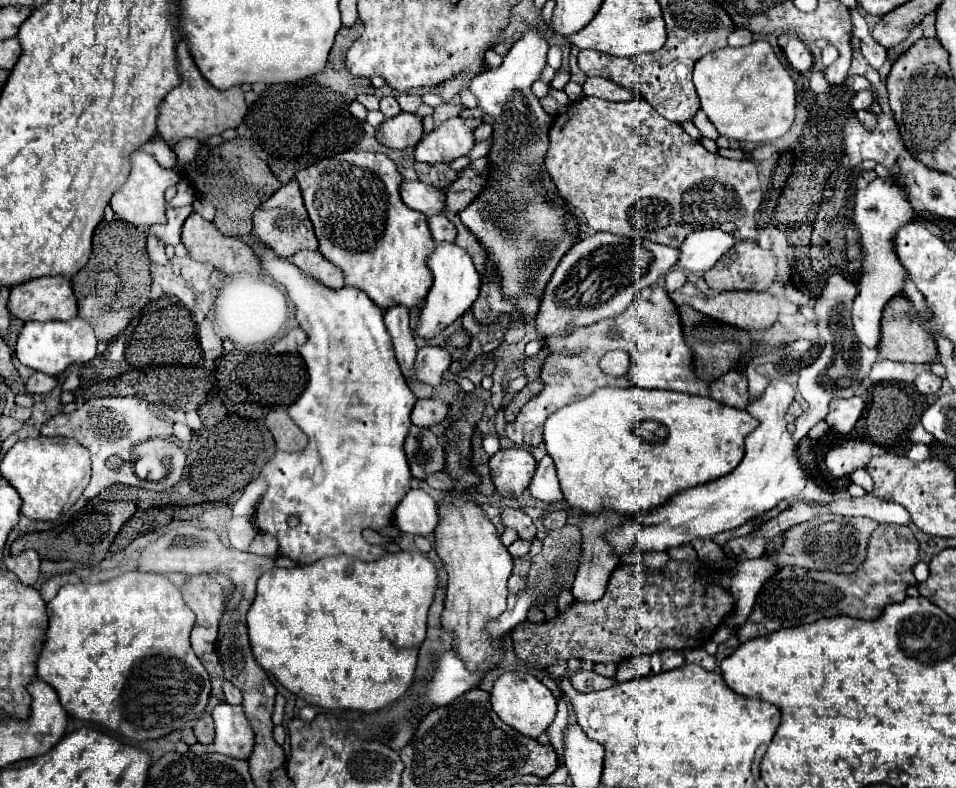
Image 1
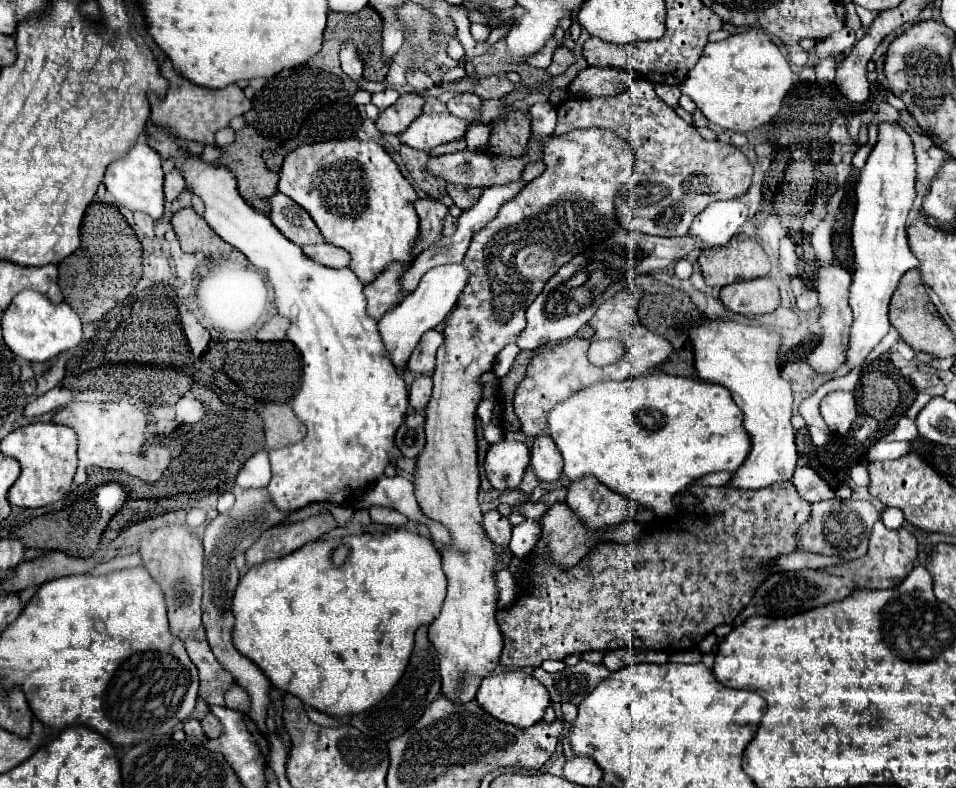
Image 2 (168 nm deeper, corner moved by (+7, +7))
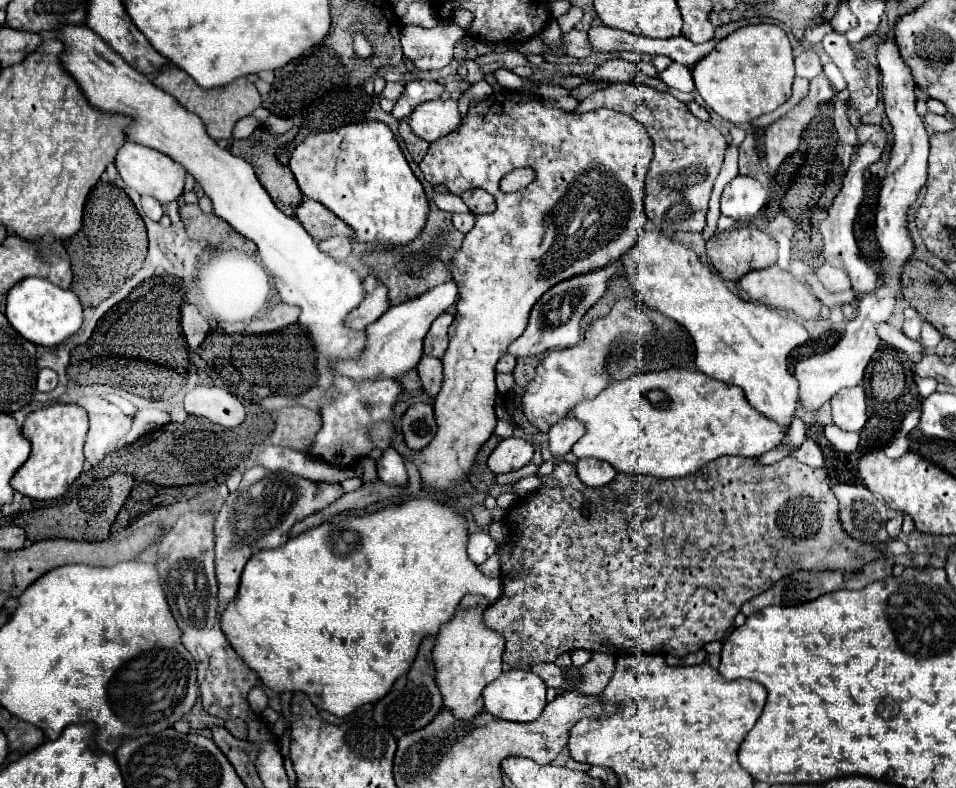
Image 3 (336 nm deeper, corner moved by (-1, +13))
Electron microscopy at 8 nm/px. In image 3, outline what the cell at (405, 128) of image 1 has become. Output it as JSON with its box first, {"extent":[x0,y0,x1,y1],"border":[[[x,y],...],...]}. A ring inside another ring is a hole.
{"extent":[392,81,444,121],"border":[[[410,81],[404,87],[406,87],[404,93],[400,95],[400,99],[396,101],[396,105],[392,109],[392,117],[396,117],[398,121],[406,119],[420,103],[440,99],[440,95],[444,91],[444,87],[434,81]]]}

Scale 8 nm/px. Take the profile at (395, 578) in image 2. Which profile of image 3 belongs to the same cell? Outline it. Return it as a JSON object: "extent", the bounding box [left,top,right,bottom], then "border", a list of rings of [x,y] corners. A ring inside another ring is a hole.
{"extent":[222,497,504,717],"border":[[[428,497],[408,499],[402,505],[390,505],[386,509],[380,509],[380,511],[364,515],[364,517],[340,515],[338,519],[334,519],[326,525],[320,525],[316,529],[308,529],[308,531],[300,533],[300,537],[288,539],[288,543],[278,547],[278,549],[264,549],[264,551],[258,551],[256,555],[250,557],[250,561],[242,573],[238,597],[232,605],[228,605],[228,609],[222,617],[224,635],[232,643],[236,653],[258,673],[258,677],[264,681],[266,687],[270,687],[278,693],[304,691],[316,707],[320,707],[336,717],[346,717],[360,705],[380,701],[392,689],[392,685],[398,677],[408,675],[408,671],[416,659],[420,641],[426,635],[438,633],[438,629],[452,617],[454,609],[458,607],[458,603],[464,595],[468,595],[468,593],[484,595],[490,603],[496,603],[498,597],[504,593],[500,579],[492,579],[492,577],[482,575],[480,569],[468,559],[466,539],[468,539],[466,519],[458,511],[454,511],[442,503],[436,503]]]}

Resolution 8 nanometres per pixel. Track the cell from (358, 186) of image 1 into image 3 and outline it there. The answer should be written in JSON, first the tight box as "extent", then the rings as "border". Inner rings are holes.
{"extent":[290,121,430,247],"border":[[[378,121],[346,125],[344,129],[334,129],[328,133],[308,135],[290,157],[290,169],[304,197],[322,203],[338,219],[342,219],[354,231],[354,239],[360,243],[380,243],[382,247],[410,245],[424,229],[430,205],[426,193],[412,173],[394,133],[388,125]]]}

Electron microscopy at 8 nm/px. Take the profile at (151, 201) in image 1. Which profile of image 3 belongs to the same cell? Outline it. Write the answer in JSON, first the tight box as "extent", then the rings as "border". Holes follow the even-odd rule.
{"extent":[116,141,186,205],"border":[[[126,141],[124,147],[120,149],[120,153],[116,155],[116,169],[122,177],[122,181],[130,189],[138,191],[140,195],[150,195],[150,197],[158,199],[162,205],[166,205],[170,201],[176,201],[182,195],[186,169],[180,167],[176,161],[172,161],[168,155],[164,155],[156,149],[144,147],[144,145],[134,143],[134,141]]]}

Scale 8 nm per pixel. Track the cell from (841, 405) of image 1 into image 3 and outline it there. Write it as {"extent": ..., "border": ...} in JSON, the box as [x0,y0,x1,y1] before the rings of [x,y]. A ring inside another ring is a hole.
{"extent":[832,385,868,431],"border":[[[860,385],[840,389],[840,393],[832,397],[832,419],[844,431],[860,431],[864,427],[868,415],[866,415],[866,395]]]}

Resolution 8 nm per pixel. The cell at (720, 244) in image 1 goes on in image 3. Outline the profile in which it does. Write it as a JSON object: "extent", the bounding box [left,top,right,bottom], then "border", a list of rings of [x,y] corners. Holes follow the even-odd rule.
{"extent":[720,177,766,221],"border":[[[734,177],[722,193],[720,213],[734,221],[752,221],[766,203],[766,189],[752,177]]]}

